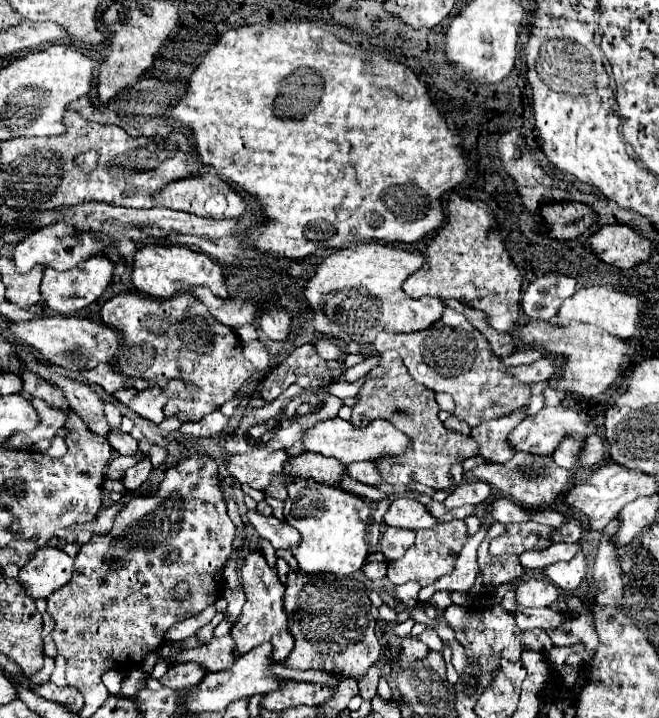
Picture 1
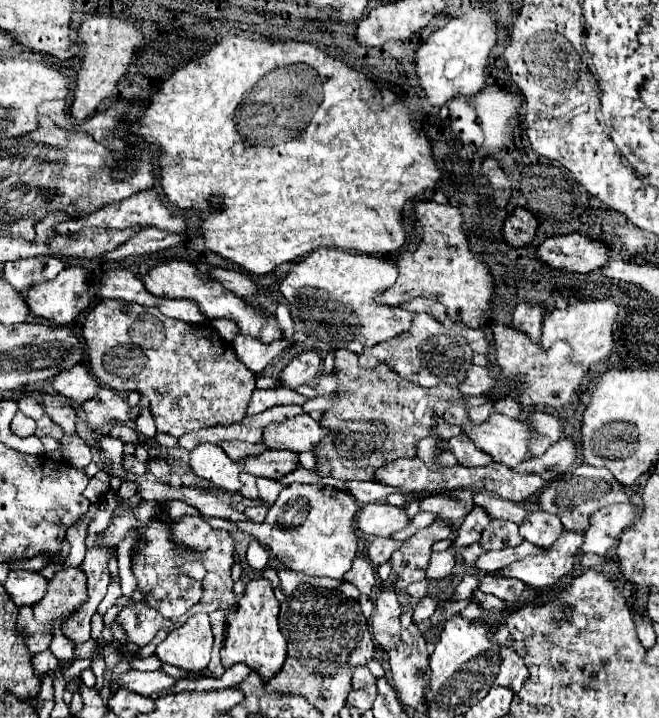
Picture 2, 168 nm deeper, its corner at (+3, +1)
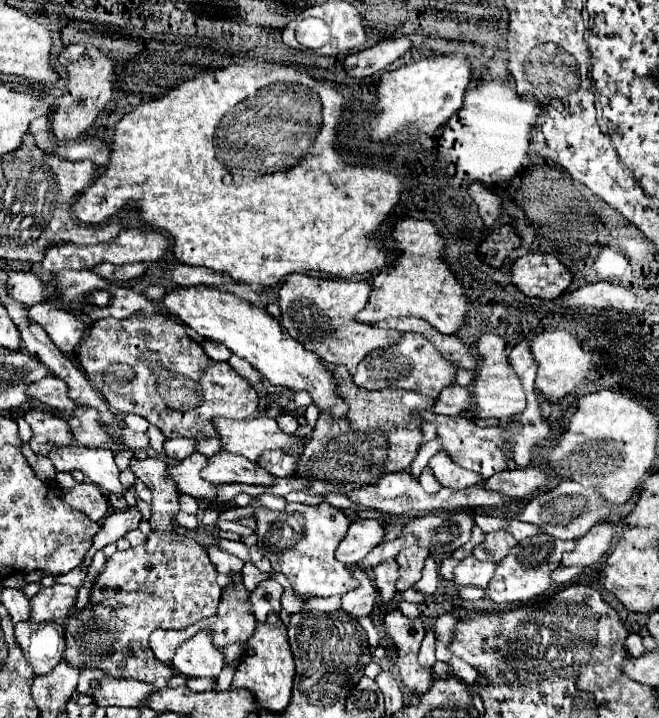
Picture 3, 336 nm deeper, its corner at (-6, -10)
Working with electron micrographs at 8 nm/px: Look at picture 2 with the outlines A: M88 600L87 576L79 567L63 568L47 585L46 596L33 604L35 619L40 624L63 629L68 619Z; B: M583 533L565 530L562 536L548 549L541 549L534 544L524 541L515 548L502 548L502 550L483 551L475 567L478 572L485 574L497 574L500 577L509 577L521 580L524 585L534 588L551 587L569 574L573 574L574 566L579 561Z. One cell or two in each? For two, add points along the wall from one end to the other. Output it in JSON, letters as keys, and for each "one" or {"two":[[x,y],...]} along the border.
{"A":"one","B":{"two":[[547,549],[541,554],[531,554],[517,559],[502,567],[497,573]]}}

